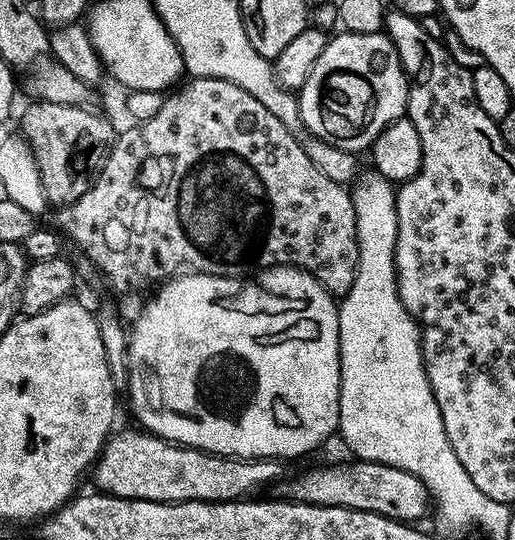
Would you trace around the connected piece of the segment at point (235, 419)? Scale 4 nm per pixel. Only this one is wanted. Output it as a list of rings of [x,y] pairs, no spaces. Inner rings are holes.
[[[272,267],[269,271],[271,275],[271,291],[266,291],[263,287],[258,287],[251,281],[240,281],[235,277],[225,275],[180,275],[174,279],[167,280],[154,292],[155,296],[143,307],[143,312],[135,319],[135,324],[130,324],[129,338],[127,341],[127,390],[125,398],[131,402],[131,411],[135,414],[135,419],[142,430],[159,436],[160,439],[167,440],[168,443],[177,443],[181,447],[196,447],[198,451],[208,451],[214,455],[230,455],[236,459],[277,459],[288,461],[295,459],[298,455],[307,455],[310,451],[315,451],[330,435],[334,436],[339,429],[339,394],[341,393],[341,369],[339,368],[339,308],[336,300],[318,281],[312,277],[308,271],[302,271],[300,267]]]

